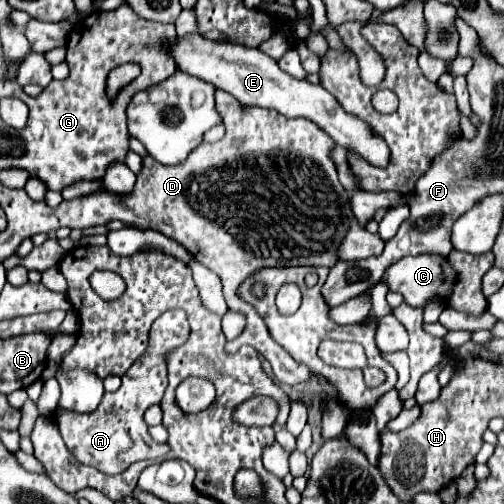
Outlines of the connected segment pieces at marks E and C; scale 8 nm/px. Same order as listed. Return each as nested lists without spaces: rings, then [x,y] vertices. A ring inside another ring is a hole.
[[[193,34],[187,38],[177,38],[177,42],[171,46],[171,56],[175,58],[179,70],[215,84],[215,88],[229,92],[241,104],[275,108],[287,118],[307,118],[315,122],[321,130],[325,130],[339,146],[361,156],[371,166],[389,164],[391,150],[387,142],[379,134],[375,134],[367,122],[345,112],[323,86],[311,84],[307,80],[297,80],[291,74],[283,72],[277,66],[277,60],[273,60],[259,48],[249,48],[231,42],[213,42],[205,40],[201,34]]]
[[[419,254],[419,256],[405,256],[399,262],[395,262],[391,268],[385,270],[381,282],[389,286],[389,290],[395,290],[403,294],[405,302],[415,308],[425,308],[433,298],[441,298],[443,302],[451,296],[451,282],[455,284],[457,274],[453,274],[449,260],[441,254]]]

